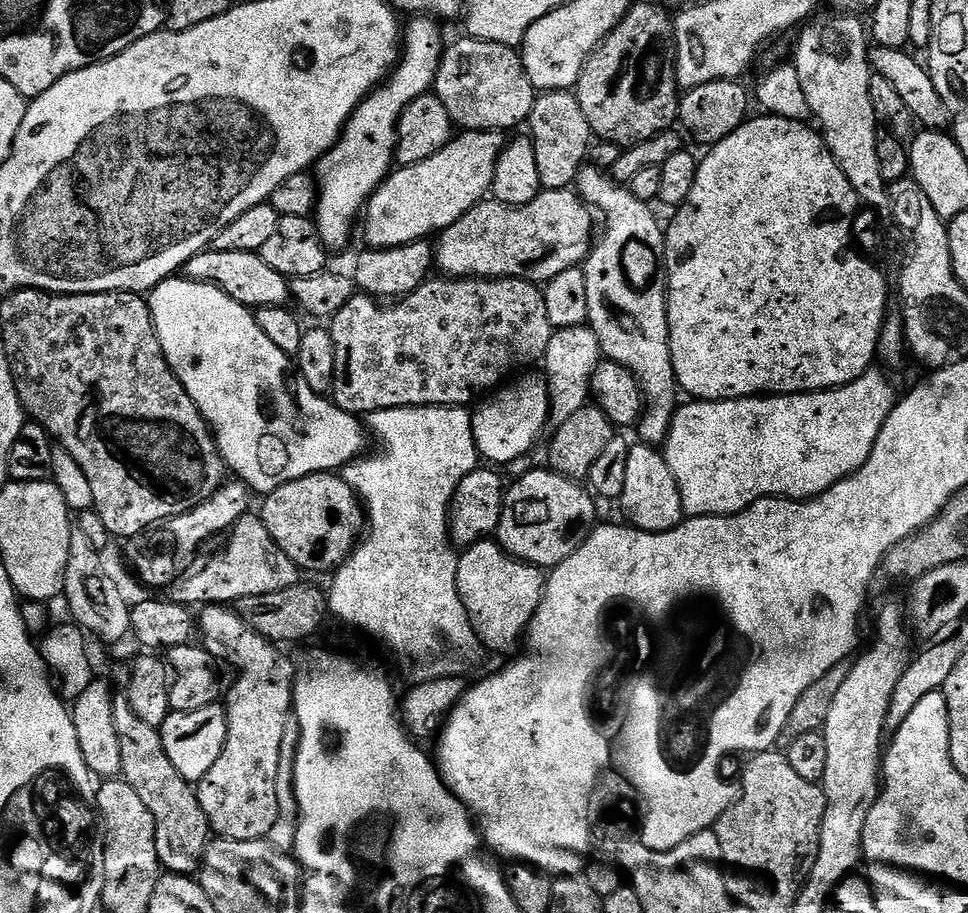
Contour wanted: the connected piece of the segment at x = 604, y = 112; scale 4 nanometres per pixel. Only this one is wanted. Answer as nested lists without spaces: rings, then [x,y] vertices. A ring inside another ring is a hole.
[[[633,3],[622,22],[618,22],[612,33],[593,50],[574,91],[582,106],[582,114],[586,114],[586,122],[590,122],[593,133],[600,140],[631,146],[669,131],[680,115],[682,95],[682,89],[676,83],[676,26],[673,13],[656,4]]]

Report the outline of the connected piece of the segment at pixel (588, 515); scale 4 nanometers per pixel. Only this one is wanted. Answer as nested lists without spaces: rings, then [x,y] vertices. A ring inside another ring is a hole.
[[[547,467],[544,468],[538,469],[537,472],[525,471],[517,479],[521,480],[513,488],[511,485],[505,491],[502,518],[500,525],[496,527],[494,536],[500,547],[509,556],[523,560],[526,564],[534,564],[541,570],[551,570],[562,562],[566,562],[566,558],[570,558],[570,554],[574,554],[578,550],[578,546],[584,544],[584,540],[592,533],[593,528],[597,527],[597,501],[594,499],[593,493],[581,481],[572,480],[568,476],[558,474]]]

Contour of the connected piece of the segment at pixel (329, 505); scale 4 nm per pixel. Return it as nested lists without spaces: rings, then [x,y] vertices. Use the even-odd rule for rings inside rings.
[[[315,472],[267,493],[264,525],[297,568],[308,572],[335,570],[352,555],[366,532],[366,509],[343,475]]]

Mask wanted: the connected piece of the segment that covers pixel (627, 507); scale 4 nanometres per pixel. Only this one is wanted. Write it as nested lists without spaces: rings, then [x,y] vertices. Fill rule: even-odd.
[[[643,442],[632,444],[630,459],[626,465],[626,486],[618,504],[619,507],[624,507],[623,519],[631,527],[641,528],[643,532],[669,532],[684,523],[686,517],[682,506],[682,494],[659,447]]]

